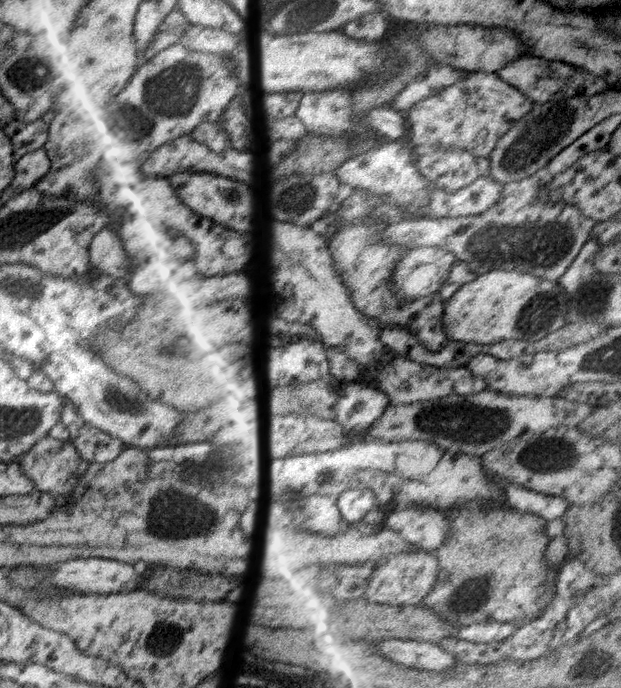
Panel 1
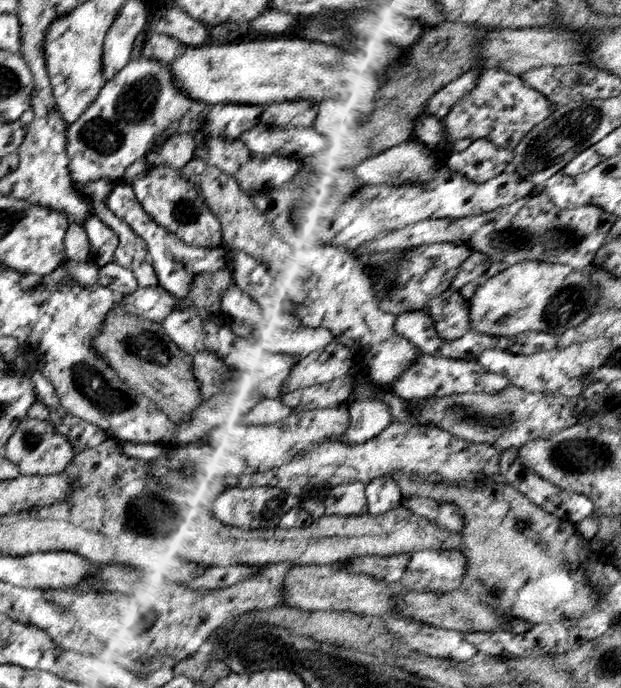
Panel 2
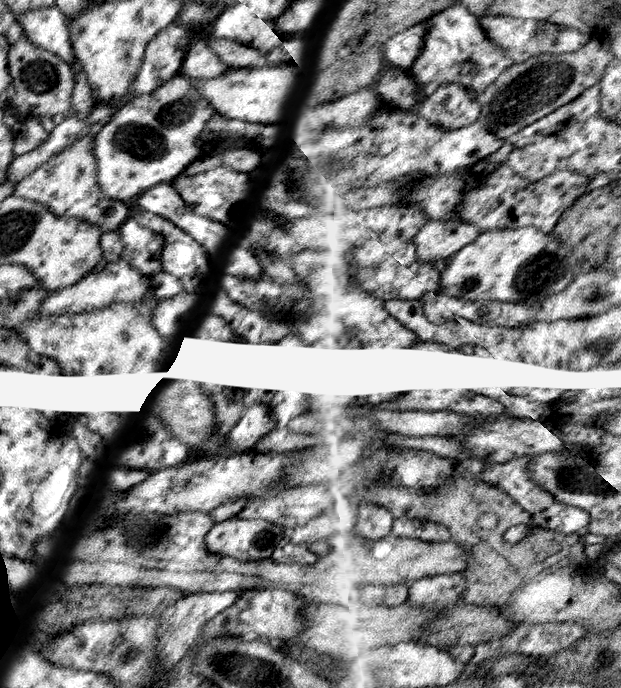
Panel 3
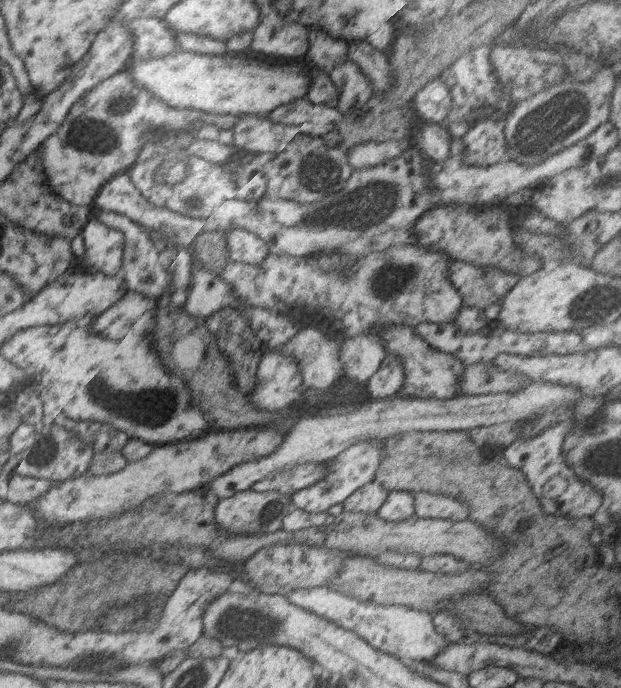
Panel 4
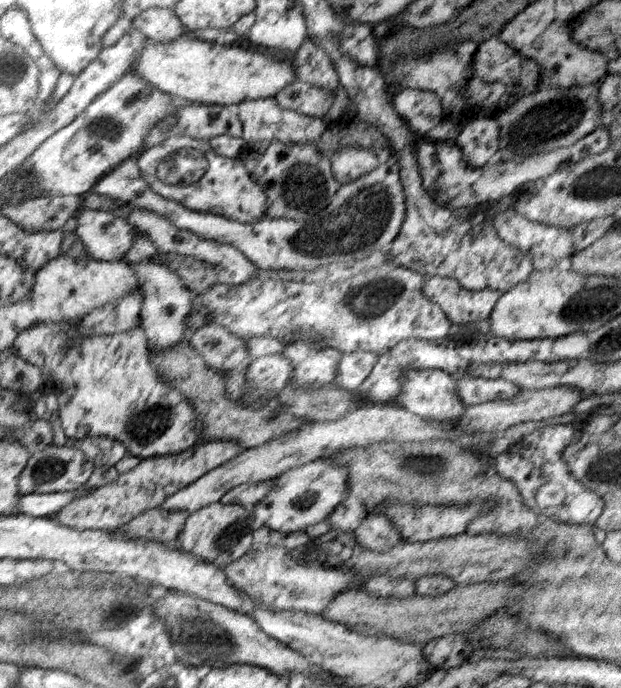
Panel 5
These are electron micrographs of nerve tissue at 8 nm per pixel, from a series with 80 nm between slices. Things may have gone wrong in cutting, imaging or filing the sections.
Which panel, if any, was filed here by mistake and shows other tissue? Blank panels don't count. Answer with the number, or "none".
none

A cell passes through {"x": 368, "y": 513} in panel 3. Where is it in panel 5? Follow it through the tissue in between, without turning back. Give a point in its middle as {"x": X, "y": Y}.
{"x": 375, "y": 534}

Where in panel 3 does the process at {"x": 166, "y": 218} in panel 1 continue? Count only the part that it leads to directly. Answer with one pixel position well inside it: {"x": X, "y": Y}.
{"x": 392, "y": 144}

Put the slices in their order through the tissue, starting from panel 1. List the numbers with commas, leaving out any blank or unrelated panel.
1, 2, 3, 4, 5

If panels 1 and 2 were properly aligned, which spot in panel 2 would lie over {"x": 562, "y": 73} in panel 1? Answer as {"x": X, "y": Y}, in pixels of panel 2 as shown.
{"x": 587, "y": 78}

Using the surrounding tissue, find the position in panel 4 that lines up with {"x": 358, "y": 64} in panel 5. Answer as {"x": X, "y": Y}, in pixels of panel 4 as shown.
{"x": 376, "y": 58}

